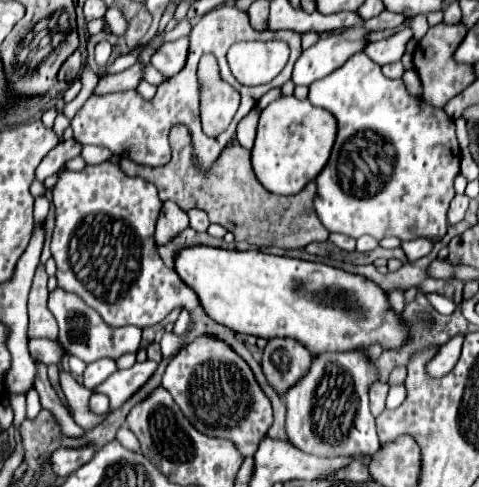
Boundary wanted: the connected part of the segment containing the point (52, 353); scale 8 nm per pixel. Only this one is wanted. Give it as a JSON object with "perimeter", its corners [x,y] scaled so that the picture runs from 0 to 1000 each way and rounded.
{"perimeter":[[[69,694],[61,698],[61,727],[73,739],[86,739],[94,747],[123,747],[136,731],[136,715],[123,706],[123,698],[102,694]]]}

